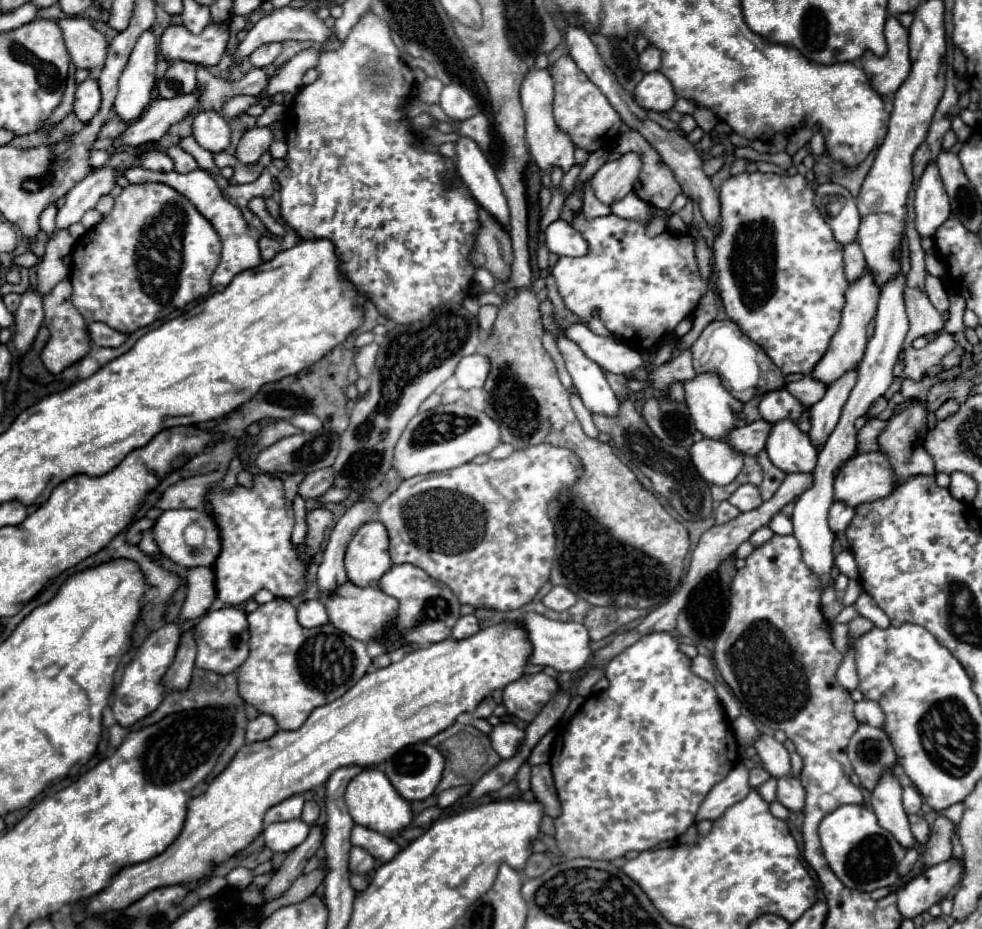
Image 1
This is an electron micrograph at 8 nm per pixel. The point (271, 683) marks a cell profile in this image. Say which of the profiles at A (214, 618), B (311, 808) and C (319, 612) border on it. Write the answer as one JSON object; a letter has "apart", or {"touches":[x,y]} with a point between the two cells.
{"A":{"touches":[248,642]},"B":"apart","C":{"touches":[307,627]}}

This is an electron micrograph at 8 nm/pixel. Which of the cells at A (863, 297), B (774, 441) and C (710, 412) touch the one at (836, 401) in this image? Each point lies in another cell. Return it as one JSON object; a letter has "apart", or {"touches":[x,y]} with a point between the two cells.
{"A":{"touches":[842,375]},"B":{"touches":[810,441]},"C":"apart"}

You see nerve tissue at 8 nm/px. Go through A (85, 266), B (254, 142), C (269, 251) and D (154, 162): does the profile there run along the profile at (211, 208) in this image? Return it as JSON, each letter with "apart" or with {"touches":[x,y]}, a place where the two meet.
{"A":{"touches":[200,213]},"B":"apart","C":{"touches":[259,249]},"D":{"touches":[156,171]}}

